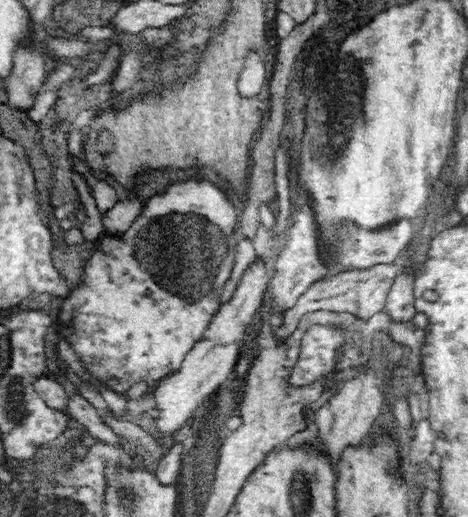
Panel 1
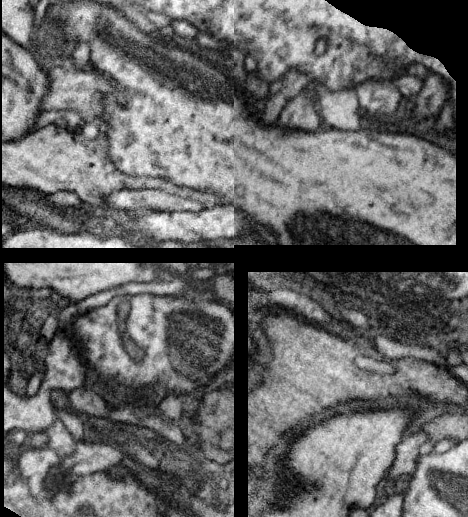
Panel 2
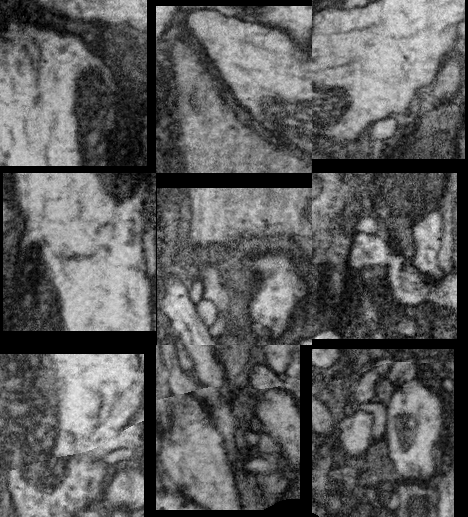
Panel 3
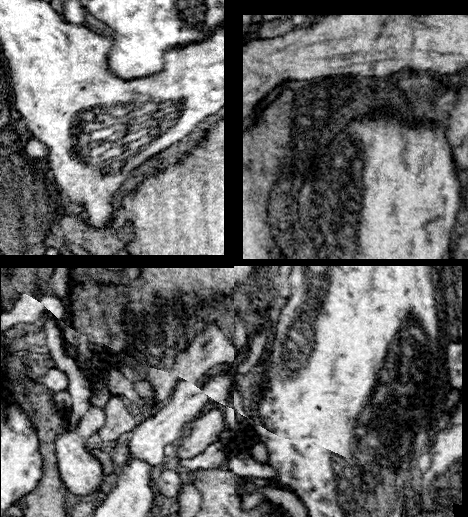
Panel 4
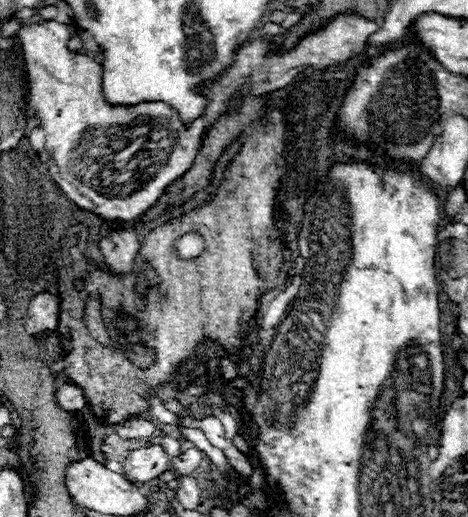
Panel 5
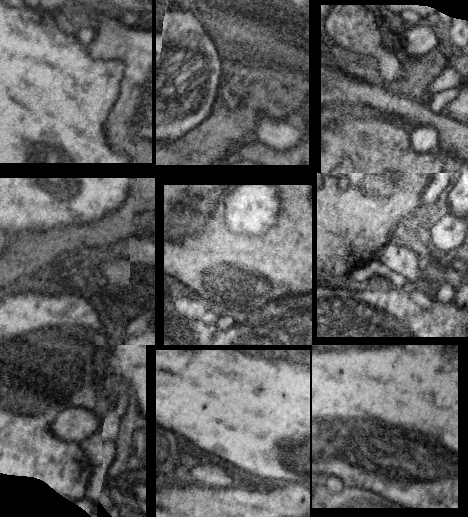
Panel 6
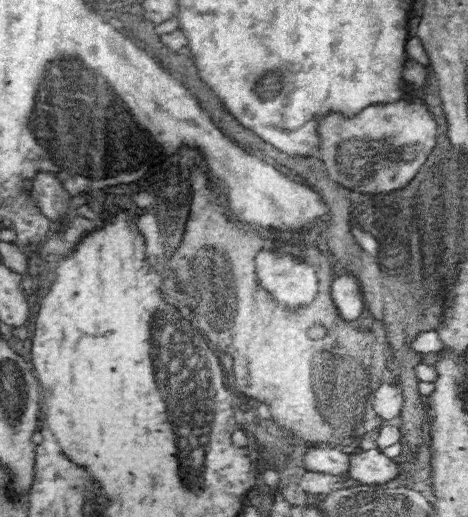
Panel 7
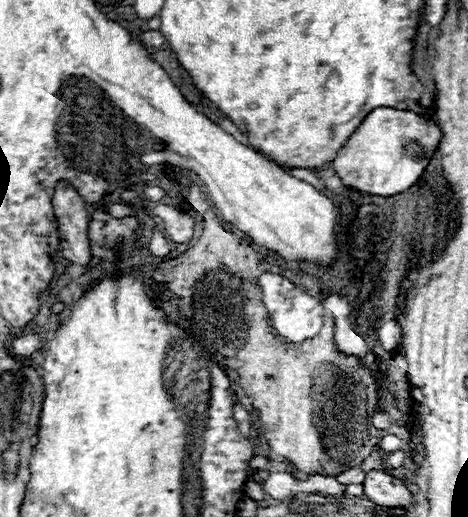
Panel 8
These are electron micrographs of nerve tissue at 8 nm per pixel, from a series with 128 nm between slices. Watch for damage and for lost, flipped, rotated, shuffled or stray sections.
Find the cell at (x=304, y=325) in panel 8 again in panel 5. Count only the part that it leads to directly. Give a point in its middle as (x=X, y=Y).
(x=189, y=246)

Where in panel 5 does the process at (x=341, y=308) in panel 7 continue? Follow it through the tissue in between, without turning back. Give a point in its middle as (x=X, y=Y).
(x=118, y=252)

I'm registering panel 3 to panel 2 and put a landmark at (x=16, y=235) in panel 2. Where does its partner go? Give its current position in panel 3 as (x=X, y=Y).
(x=263, y=422)

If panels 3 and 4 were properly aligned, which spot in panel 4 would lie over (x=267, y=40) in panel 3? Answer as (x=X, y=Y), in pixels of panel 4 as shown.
(x=182, y=44)

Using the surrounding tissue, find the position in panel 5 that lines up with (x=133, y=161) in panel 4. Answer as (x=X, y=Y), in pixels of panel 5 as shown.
(x=149, y=176)

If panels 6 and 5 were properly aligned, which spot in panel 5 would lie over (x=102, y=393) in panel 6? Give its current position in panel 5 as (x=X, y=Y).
(x=396, y=199)

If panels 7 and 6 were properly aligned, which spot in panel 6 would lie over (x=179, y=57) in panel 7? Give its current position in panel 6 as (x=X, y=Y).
(x=22, y=263)

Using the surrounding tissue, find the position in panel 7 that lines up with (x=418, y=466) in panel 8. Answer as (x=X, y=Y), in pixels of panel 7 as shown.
(x=418, y=446)

